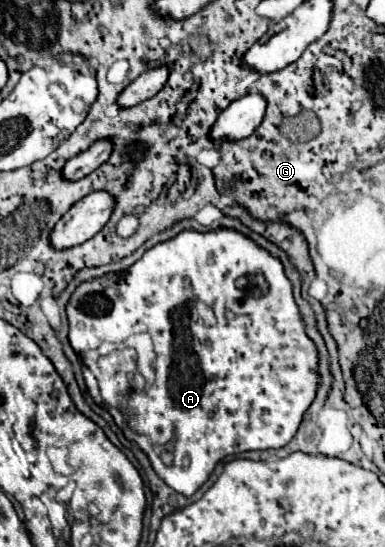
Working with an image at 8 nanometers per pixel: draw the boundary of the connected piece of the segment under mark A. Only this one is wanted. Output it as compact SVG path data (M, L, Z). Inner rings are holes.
M216 229L216 231L208 231L208 233L182 231L178 237L166 241L166 243L158 243L152 249L148 249L144 253L144 257L128 269L128 273L110 273L110 275L104 275L100 279L90 281L90 283L82 283L74 291L74 295L70 297L70 301L66 305L66 311L68 311L68 323L70 323L68 339L70 339L70 345L76 351L76 355L84 355L86 351L96 349L102 341L126 341L134 333L150 333L152 343L154 343L154 351L156 351L156 361L154 361L156 381L150 387L146 387L142 375L130 373L130 371L134 371L134 363L132 361L118 361L118 351L112 353L112 355L106 355L106 357L98 357L98 359L82 359L80 361L82 363L82 373L84 373L84 381L86 381L86 387L88 387L90 397L100 407L106 407L110 411L110 415L114 417L116 425L122 431L128 431L128 437L132 441L136 441L138 447L148 455L148 459L150 459L154 471L158 473L158 477L164 479L164 483L168 483L174 491L178 491L178 493L182 493L186 497L192 497L194 495L194 491L210 477L210 473L214 471L216 463L222 461L226 455L236 455L236 453L252 451L252 449L278 449L278 447L284 447L294 437L294 433L296 433L296 429L298 429L298 425L302 421L304 411L310 407L310 403L314 399L316 385L318 385L318 373L316 373L318 355L316 355L314 343L304 333L304 323L302 323L300 311L298 311L298 307L296 307L296 303L292 299L292 285L290 285L290 281L284 275L282 263L278 259L274 259L268 251L260 249L250 239L246 239L244 235L240 235L240 233L232 231L232 229ZM184 279L190 281L188 287L184 285ZM236 281L250 281L250 289L248 291L246 289L240 289L236 285ZM198 301L206 303L214 311L214 315L218 319L218 325L216 327L206 327L204 321L202 321L202 317L200 315L194 315L194 309L196 309L196 303ZM172 437L176 437L174 463L168 467L154 453L154 443L168 443Z

